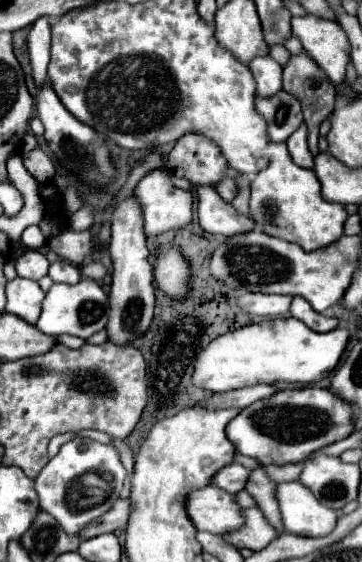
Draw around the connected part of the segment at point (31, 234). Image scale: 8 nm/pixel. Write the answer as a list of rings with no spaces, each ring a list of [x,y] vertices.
[[[31,225],[23,231],[21,241],[27,248],[37,249],[44,245],[45,238],[38,225]]]

